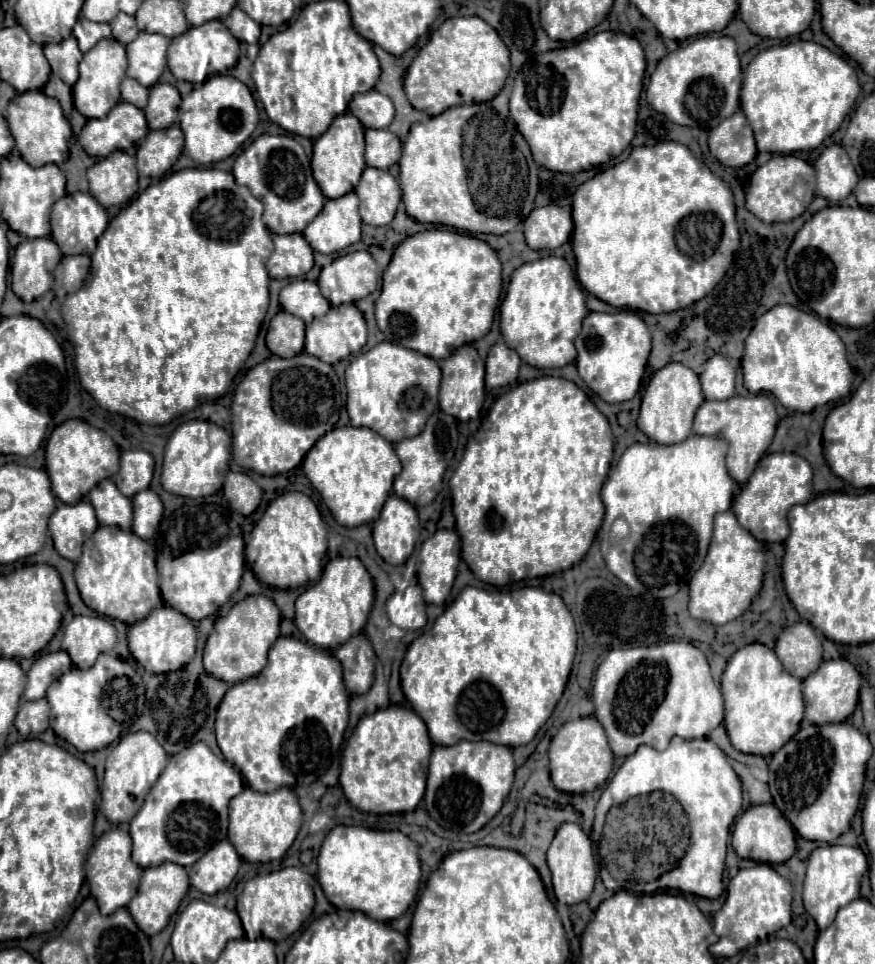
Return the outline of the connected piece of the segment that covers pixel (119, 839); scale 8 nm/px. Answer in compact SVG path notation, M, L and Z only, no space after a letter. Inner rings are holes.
M112 829L106 831L92 847L88 861L86 861L86 879L90 883L90 893L96 899L100 913L110 915L120 907L126 907L134 893L138 891L138 881L142 875L142 869L132 861L130 857L132 841L126 829Z

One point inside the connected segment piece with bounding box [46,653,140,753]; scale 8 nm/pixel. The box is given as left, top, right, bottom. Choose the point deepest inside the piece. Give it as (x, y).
(78, 716)

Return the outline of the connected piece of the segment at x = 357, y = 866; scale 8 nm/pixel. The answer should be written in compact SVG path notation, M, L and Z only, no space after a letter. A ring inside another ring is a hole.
M336 825L318 855L318 881L326 899L338 909L362 911L382 923L398 919L412 905L420 877L418 845L397 830Z

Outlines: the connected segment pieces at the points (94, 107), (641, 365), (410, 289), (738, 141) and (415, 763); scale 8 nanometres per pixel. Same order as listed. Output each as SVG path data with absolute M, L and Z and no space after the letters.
M114 39L98 41L80 63L80 79L74 89L74 107L88 119L102 119L120 101L120 83L126 77L126 49Z
M632 311L590 313L582 321L582 331L576 337L578 349L576 367L586 385L606 403L630 401L640 387L650 347L652 347L650 331L636 313Z
M430 229L416 233L398 245L382 281L382 293L376 301L376 323L386 339L432 359L446 359L454 349L474 343L490 331L494 311L500 303L502 265L488 243L456 231Z
M742 111L724 119L710 131L710 153L726 167L744 167L756 157L756 143L752 129Z
M390 705L364 715L342 751L340 785L352 807L366 813L414 811L424 797L432 741L424 721L406 705Z

